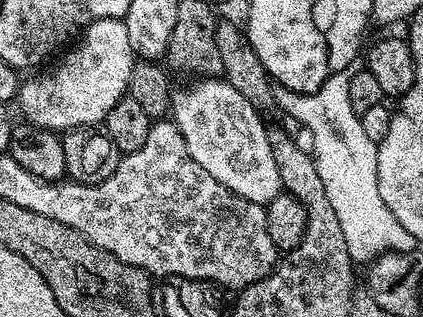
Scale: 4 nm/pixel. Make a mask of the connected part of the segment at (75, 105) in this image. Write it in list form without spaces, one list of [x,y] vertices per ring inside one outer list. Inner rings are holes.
[[[101,18],[99,21],[89,24],[69,50],[71,51],[58,63],[55,69],[27,82],[24,80],[20,84],[17,104],[19,103],[26,122],[58,133],[73,130],[76,127],[93,127],[104,122],[107,113],[115,107],[121,98],[126,96],[136,58],[129,42],[124,20]]]

